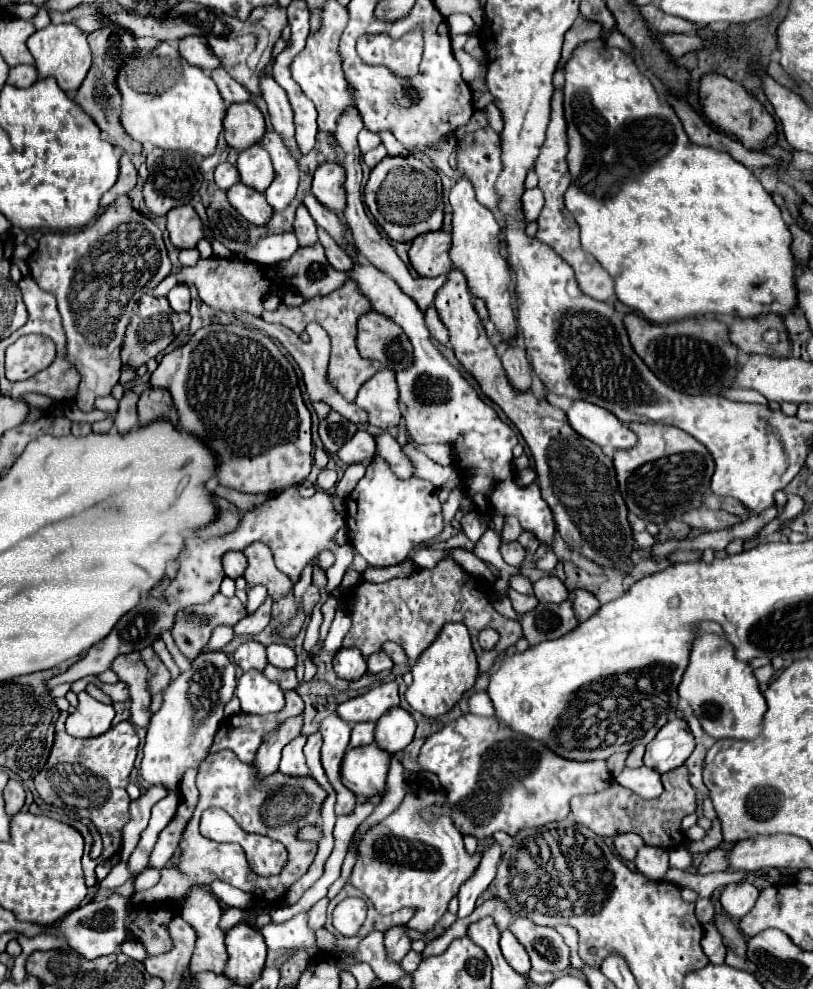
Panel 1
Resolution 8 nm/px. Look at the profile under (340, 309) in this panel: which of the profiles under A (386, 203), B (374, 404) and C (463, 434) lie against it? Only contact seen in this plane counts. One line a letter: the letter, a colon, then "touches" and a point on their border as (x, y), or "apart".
A: apart
B: touches (364, 383)
C: touches (360, 292)

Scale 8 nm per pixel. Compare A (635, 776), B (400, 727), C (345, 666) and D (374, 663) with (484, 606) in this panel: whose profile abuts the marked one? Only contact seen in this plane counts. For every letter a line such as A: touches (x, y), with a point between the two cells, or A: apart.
A: apart
B: apart
C: touches (357, 648)
D: touches (373, 653)

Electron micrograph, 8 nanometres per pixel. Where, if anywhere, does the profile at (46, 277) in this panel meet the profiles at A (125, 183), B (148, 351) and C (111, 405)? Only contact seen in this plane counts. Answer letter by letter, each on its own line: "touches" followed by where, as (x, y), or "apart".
A: touches (113, 201)
B: touches (128, 326)
C: touches (99, 396)

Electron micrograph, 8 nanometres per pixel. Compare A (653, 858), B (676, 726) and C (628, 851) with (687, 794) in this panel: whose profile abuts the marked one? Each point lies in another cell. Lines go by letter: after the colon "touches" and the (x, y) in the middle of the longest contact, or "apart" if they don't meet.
A: touches (657, 846)
B: touches (672, 769)
C: touches (634, 833)

